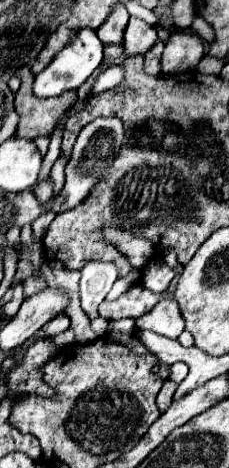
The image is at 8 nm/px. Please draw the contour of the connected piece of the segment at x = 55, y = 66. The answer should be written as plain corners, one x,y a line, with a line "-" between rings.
82,27
76,31
76,35
70,39
70,43
60,53
56,53
56,57
48,63
48,67
34,77
32,93
36,97
56,97
70,89
76,91
94,73
94,69
100,63
102,63
102,41
98,39
94,29

